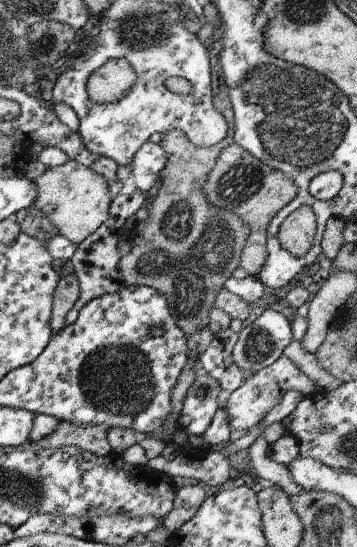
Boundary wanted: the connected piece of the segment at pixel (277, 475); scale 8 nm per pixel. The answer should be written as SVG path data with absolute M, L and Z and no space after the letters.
M263 431L248 449L246 449L253 465L256 478L261 477L266 481L274 483L274 486L280 486L282 491L291 497L304 493L304 489L292 479L292 475L290 475L287 466L274 463L274 461L270 461L270 459L266 457L268 445L268 441L264 439Z

